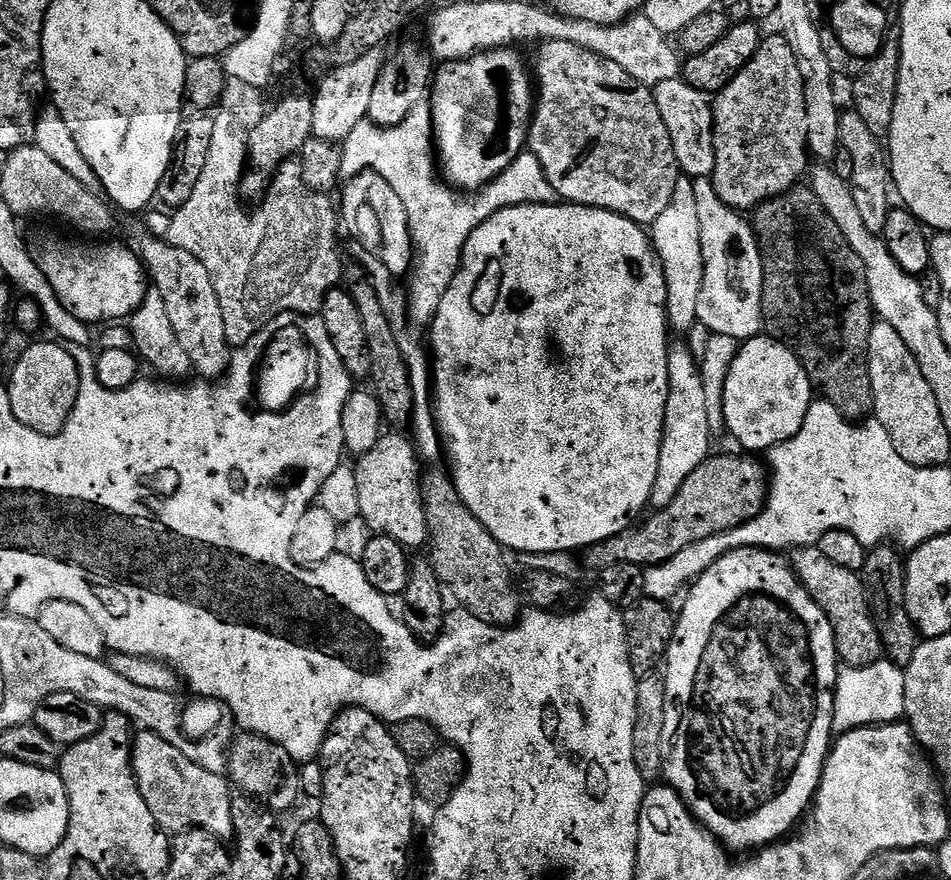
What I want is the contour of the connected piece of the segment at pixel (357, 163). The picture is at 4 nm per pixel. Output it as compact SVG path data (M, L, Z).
M427 103L414 106L407 118L389 128L380 128L369 119L358 122L342 142L342 151L341 179L352 179L365 170L376 172L390 182L390 190L394 190L394 194L402 198L402 206L406 206L414 253L408 304L412 307L413 318L424 325L436 315L442 294L446 294L450 282L454 282L454 274L460 269L460 252L448 252L452 248L452 240L448 236L458 235L460 228L465 237L474 234L486 218L498 214L498 210L503 208L519 204L555 204L558 200L554 186L550 186L550 178L546 178L546 170L542 170L542 162L538 162L530 150L520 152L512 165L502 170L502 174L498 174L485 188L469 196L461 194L445 182L438 171L432 109Z

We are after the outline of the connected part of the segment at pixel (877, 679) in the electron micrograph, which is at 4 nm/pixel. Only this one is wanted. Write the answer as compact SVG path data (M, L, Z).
M882 658L865 668L841 667L836 673L836 701L832 711L832 730L839 734L867 724L895 724L904 716L904 669Z

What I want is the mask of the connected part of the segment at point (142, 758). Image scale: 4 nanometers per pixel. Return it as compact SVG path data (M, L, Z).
M143 730L132 737L132 772L142 798L146 798L146 806L150 806L150 814L154 814L156 823L165 832L175 834L187 832L190 828L201 828L212 832L222 842L233 839L234 792L224 776L202 770L202 766L198 766L198 762L190 762L182 750L170 746L170 742L158 738L158 734Z

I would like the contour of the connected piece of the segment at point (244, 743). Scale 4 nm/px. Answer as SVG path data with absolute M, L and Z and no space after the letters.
M253 732L237 735L228 752L227 779L245 796L260 801L266 808L277 814L291 813L301 803L300 771L298 762L282 750L280 744L255 736Z

